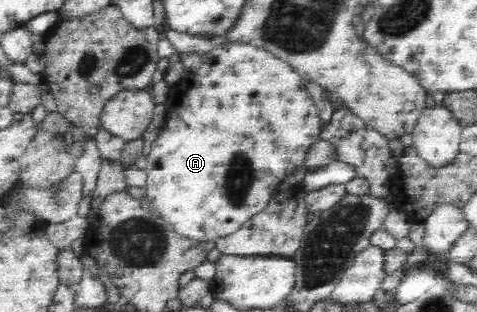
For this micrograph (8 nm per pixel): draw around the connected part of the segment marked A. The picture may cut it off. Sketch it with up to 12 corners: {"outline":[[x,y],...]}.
{"outline":[[227,43],[182,73],[151,211],[216,242],[322,125],[298,73]]}

